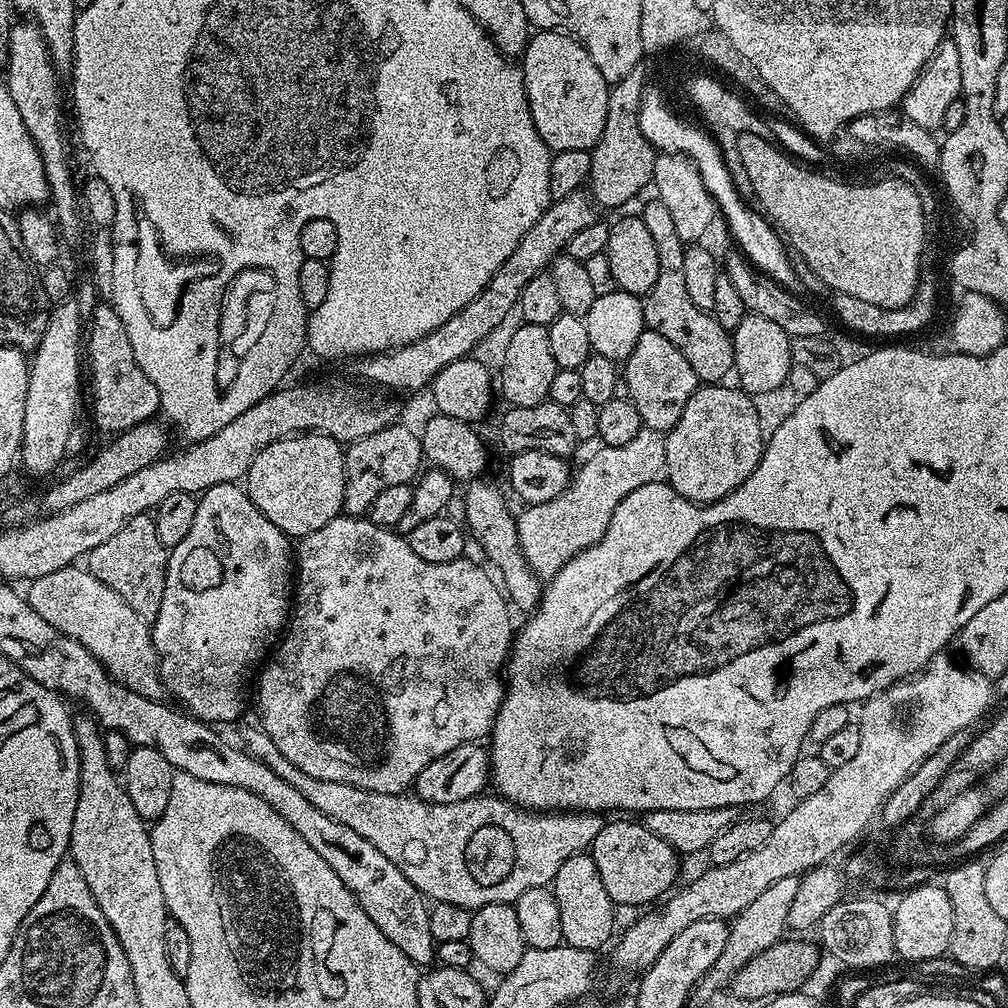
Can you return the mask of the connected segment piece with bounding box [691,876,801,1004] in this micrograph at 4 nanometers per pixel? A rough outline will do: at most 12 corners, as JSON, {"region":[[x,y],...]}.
{"region":[[801,877],[781,878],[731,917],[718,962],[692,989],[704,1004],[782,939]]}

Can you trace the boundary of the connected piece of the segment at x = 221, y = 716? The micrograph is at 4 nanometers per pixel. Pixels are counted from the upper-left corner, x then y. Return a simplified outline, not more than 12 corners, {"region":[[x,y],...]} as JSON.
{"region":[[239,483],[199,493],[152,641],[213,726],[285,631],[294,552]]}

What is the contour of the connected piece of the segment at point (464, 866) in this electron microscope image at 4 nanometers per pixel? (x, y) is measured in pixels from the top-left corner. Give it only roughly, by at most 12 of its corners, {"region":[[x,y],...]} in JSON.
{"region":[[242,747],[378,846],[425,898],[515,905],[588,852],[599,812],[427,804]]}

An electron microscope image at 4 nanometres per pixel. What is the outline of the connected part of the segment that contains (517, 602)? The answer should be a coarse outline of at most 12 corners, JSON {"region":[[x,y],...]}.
{"region":[[481,478],[464,492],[469,537],[500,571],[517,613],[536,611],[542,581],[520,552],[516,516]]}

